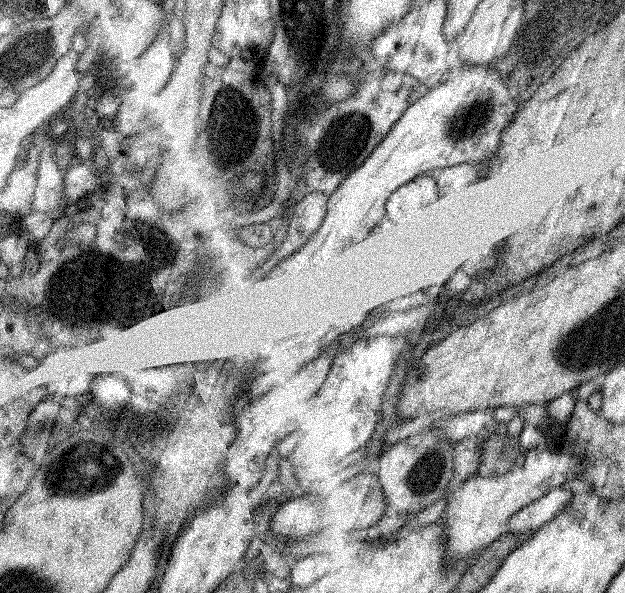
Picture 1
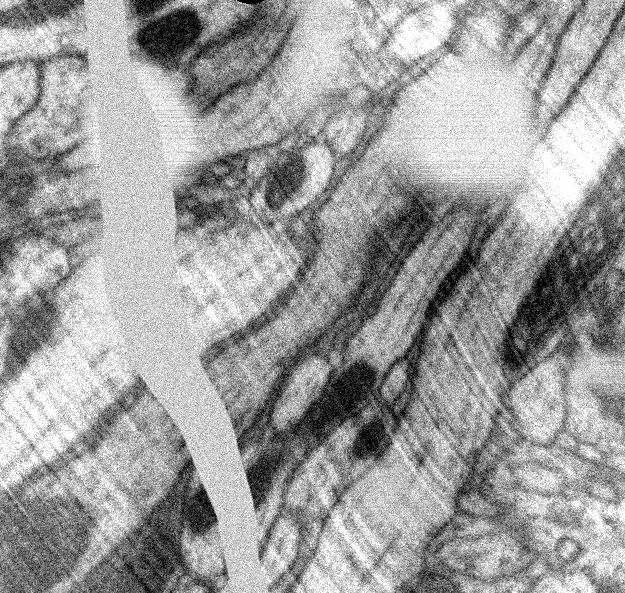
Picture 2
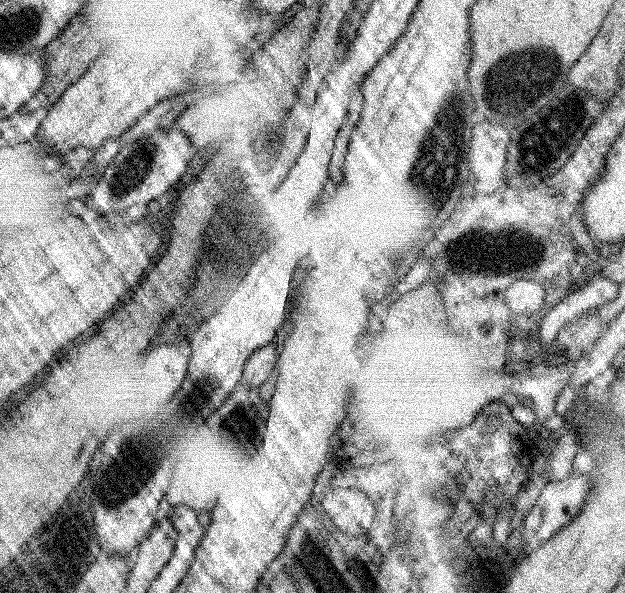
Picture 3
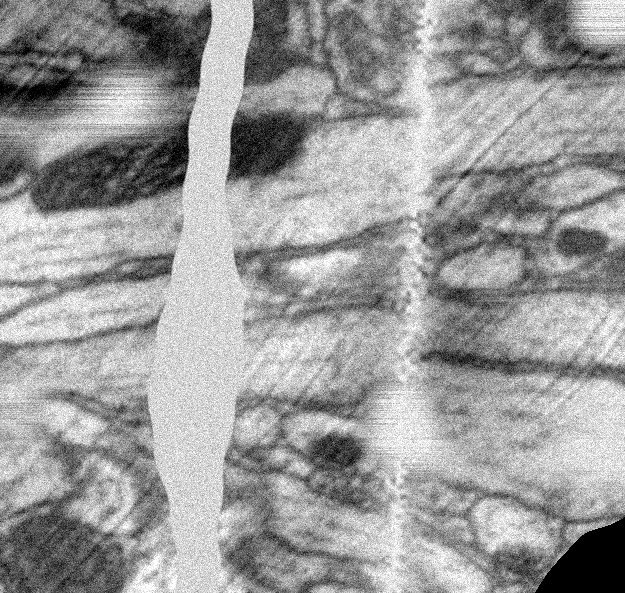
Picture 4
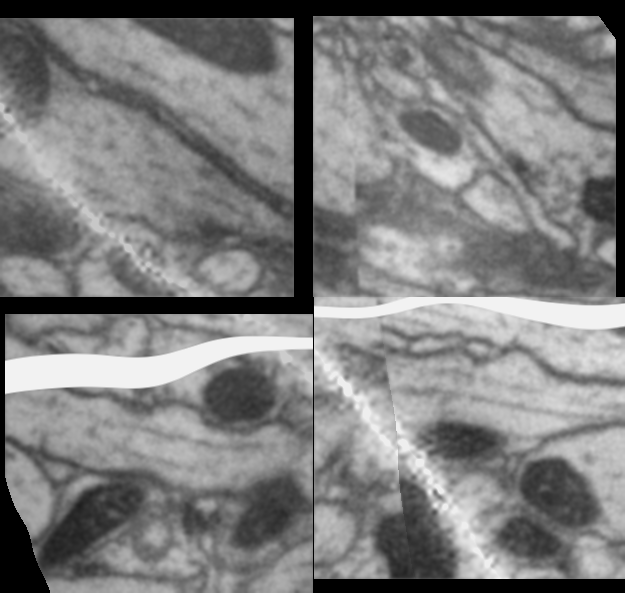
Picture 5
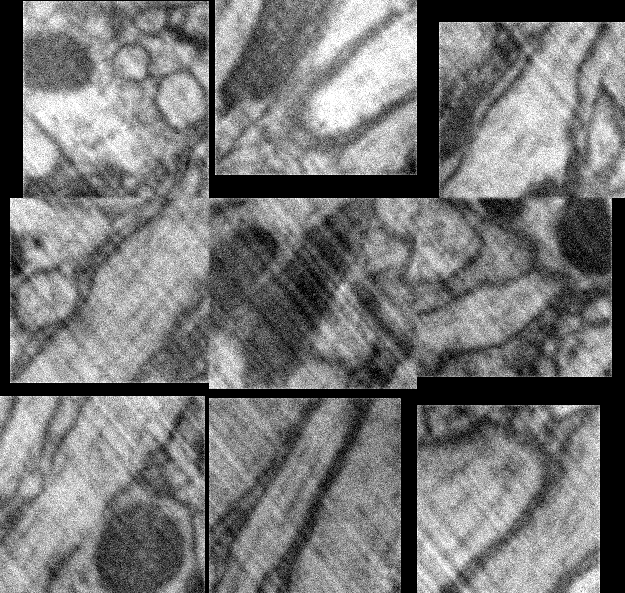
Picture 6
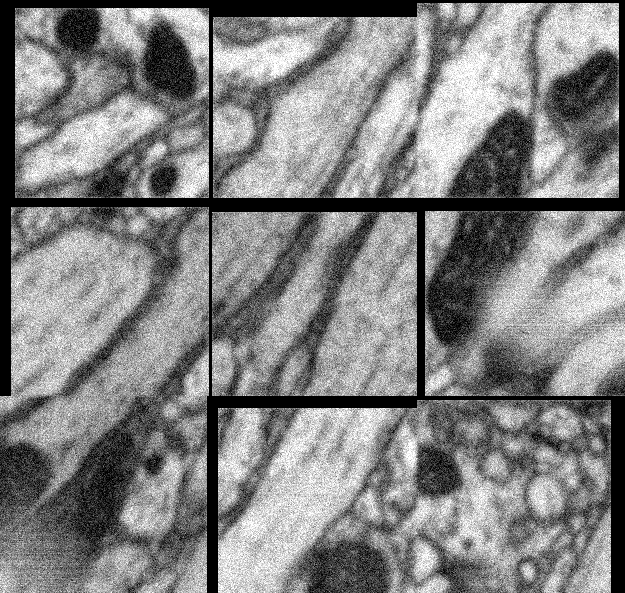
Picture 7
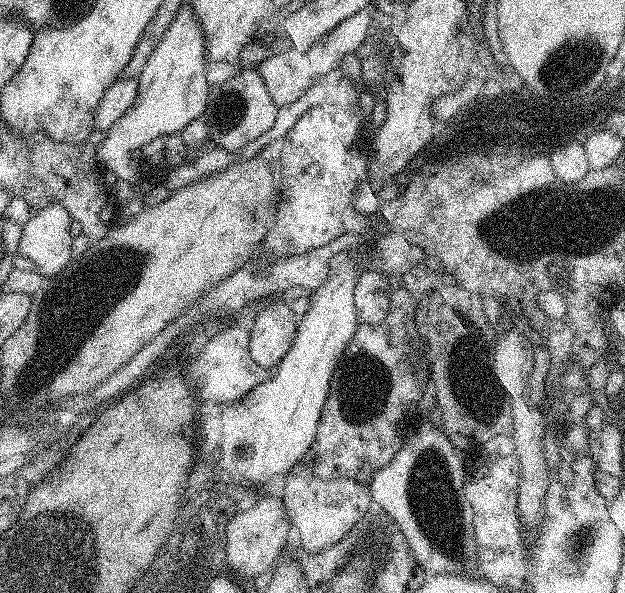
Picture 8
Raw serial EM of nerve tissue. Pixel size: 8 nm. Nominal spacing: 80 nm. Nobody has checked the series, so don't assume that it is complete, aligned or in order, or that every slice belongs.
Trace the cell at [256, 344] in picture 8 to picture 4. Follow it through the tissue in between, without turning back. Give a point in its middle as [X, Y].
[502, 263]

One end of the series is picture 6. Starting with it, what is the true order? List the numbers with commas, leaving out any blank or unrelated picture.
6, 7, 4, 2, 3, 5, 1, 8

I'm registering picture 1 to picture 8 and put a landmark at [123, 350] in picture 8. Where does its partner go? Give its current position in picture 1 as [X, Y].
[583, 280]

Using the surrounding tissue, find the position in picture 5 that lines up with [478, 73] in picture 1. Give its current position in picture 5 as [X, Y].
[92, 276]

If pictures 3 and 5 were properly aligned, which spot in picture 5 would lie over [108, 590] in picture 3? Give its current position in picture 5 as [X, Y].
[21, 287]

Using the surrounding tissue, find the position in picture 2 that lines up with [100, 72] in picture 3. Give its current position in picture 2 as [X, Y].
[261, 72]

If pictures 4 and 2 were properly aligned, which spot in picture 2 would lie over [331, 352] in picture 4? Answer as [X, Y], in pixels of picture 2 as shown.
[351, 245]

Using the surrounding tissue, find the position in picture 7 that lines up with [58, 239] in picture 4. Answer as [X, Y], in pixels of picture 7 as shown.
[471, 101]

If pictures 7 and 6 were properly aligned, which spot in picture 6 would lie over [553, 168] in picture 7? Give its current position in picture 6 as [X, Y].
[611, 186]

